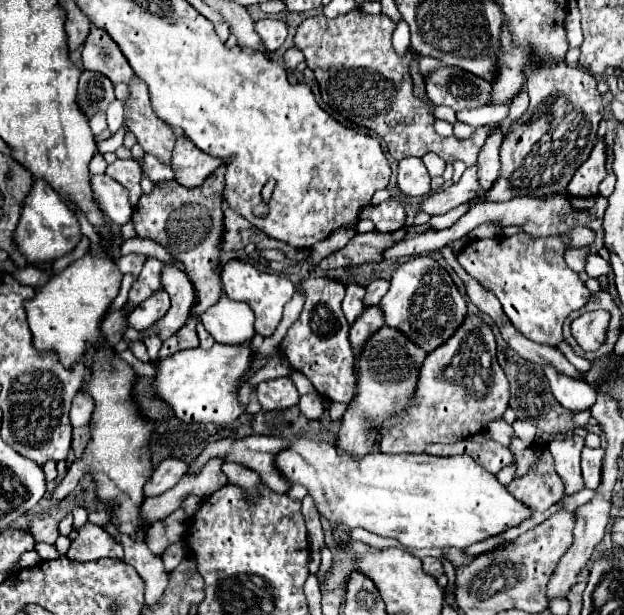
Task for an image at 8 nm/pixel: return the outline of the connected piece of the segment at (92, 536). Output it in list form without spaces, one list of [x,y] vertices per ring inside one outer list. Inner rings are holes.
[[[86,522],[80,532],[78,538],[72,540],[72,546],[66,554],[70,560],[96,560],[96,558],[122,558],[124,550],[122,546],[112,538],[112,534],[108,534],[102,526],[96,526],[92,522]]]

